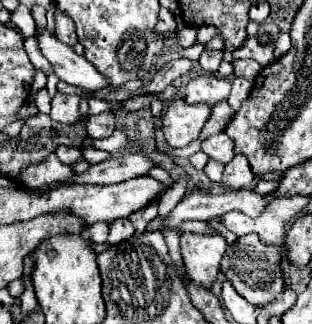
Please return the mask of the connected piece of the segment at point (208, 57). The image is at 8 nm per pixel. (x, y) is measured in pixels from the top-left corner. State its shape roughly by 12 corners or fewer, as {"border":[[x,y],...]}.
{"border":[[205,49],[199,65],[215,73],[223,61],[221,51]]}

